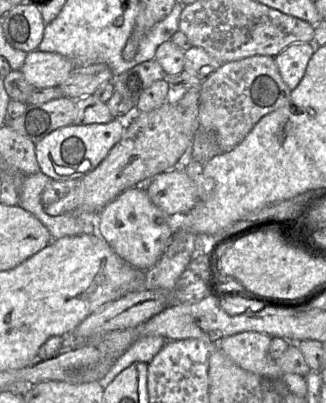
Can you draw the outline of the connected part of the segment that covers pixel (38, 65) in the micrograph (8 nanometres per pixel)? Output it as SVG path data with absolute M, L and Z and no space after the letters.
M34 50L27 53L20 71L32 86L57 87L75 67L69 58L59 53Z

